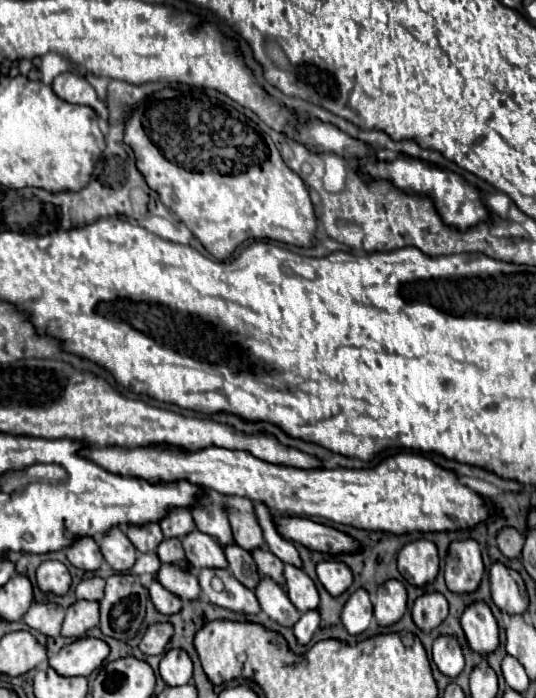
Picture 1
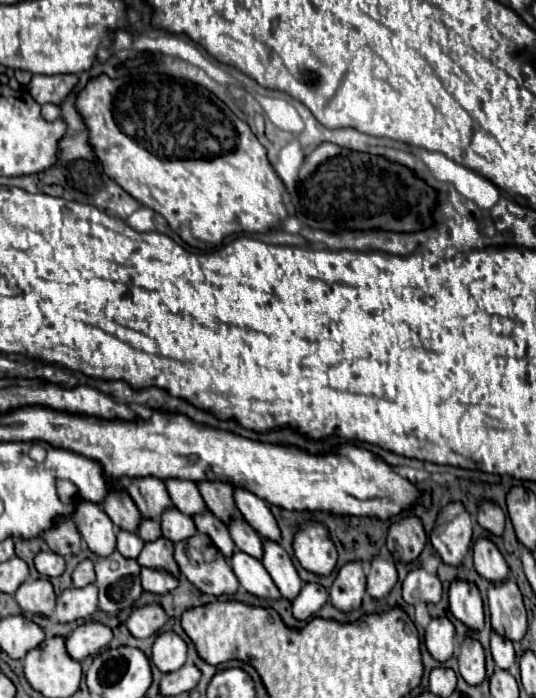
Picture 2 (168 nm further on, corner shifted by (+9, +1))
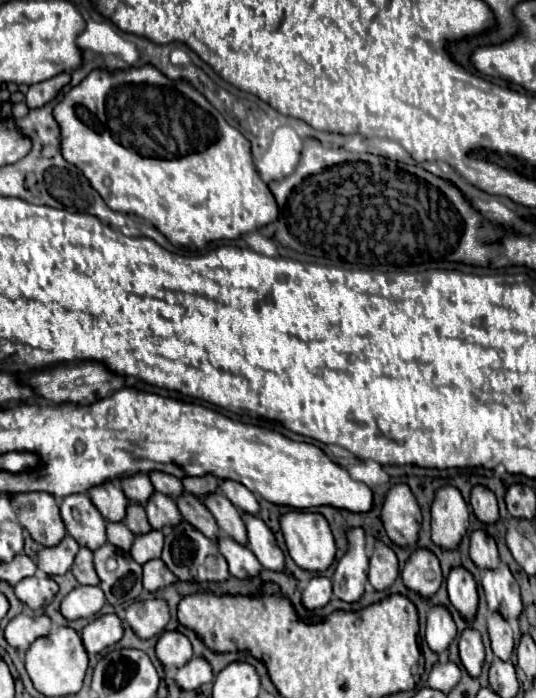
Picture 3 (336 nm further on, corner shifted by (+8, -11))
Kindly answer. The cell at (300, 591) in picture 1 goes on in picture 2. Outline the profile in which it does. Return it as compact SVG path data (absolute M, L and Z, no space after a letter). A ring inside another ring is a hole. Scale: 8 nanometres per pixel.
M263 540L263 566L269 572L269 576L273 578L275 586L279 588L281 596L285 600L295 600L303 588L303 582L289 558L289 554L275 542L271 540Z

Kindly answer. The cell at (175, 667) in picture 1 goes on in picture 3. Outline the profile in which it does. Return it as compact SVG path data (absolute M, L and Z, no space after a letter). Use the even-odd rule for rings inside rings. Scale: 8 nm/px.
M166 630L156 642L156 654L166 670L180 668L192 658L192 644L182 632Z

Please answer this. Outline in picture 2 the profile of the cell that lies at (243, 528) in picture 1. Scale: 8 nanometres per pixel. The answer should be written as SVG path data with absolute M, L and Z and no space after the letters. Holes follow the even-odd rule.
M197 482L201 496L207 504L207 508L223 522L229 524L233 520L237 506L235 506L235 492L231 484L225 482Z

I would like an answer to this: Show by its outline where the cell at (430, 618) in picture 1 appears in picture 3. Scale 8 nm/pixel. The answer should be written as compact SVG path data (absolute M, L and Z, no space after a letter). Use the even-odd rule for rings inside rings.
M416 548L404 564L402 580L410 590L418 592L422 598L434 596L442 582L440 562L436 554L426 548Z

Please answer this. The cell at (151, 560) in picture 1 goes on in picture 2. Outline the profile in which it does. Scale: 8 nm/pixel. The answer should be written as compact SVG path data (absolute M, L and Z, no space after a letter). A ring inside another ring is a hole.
M125 530L117 532L117 550L121 552L121 556L135 560L141 554L143 546L145 546L145 542L137 534L131 534Z

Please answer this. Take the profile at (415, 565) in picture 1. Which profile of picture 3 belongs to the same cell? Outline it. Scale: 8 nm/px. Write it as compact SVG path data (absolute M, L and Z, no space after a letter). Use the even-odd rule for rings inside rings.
M396 484L386 492L380 520L390 540L398 546L416 544L422 514L412 490L406 484Z

